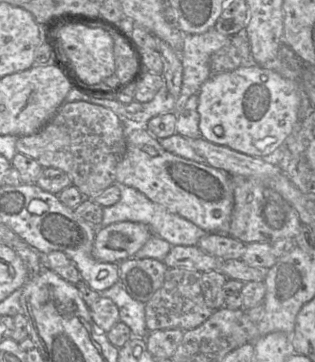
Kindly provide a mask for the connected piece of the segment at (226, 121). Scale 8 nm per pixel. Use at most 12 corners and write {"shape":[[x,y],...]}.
{"shape":[[257,64],[198,91],[207,141],[261,158],[299,123],[299,81]]}

